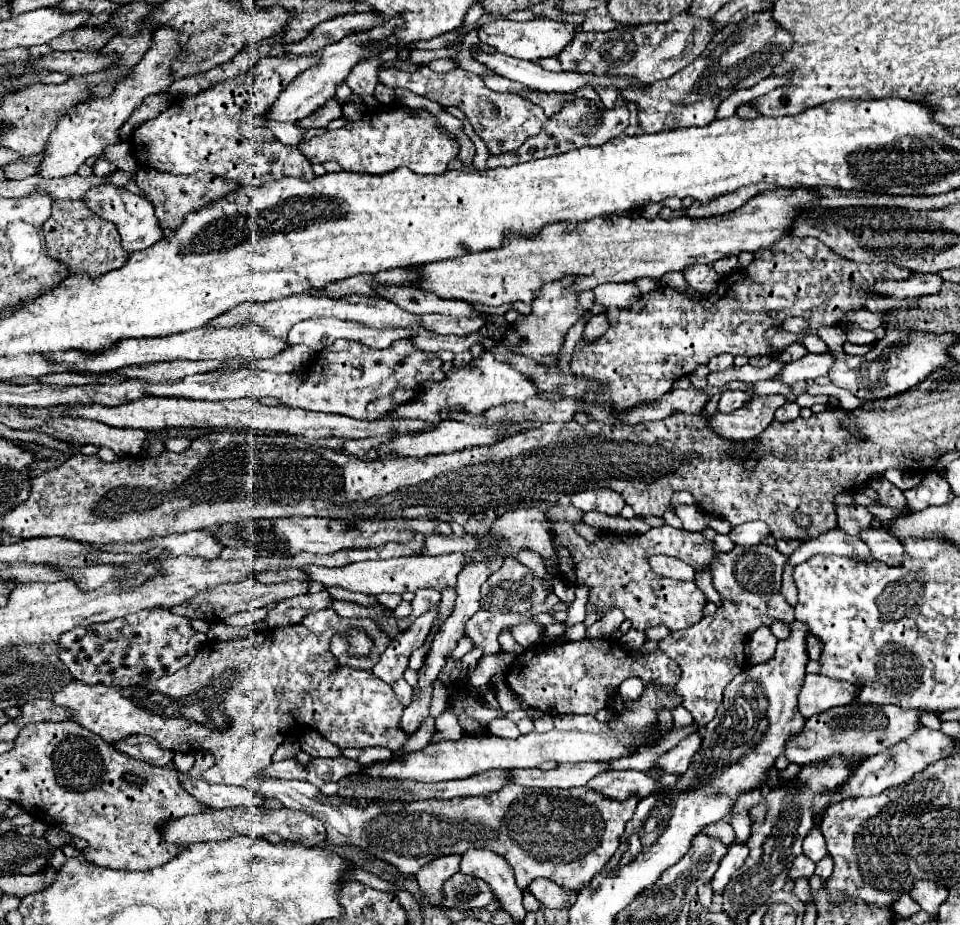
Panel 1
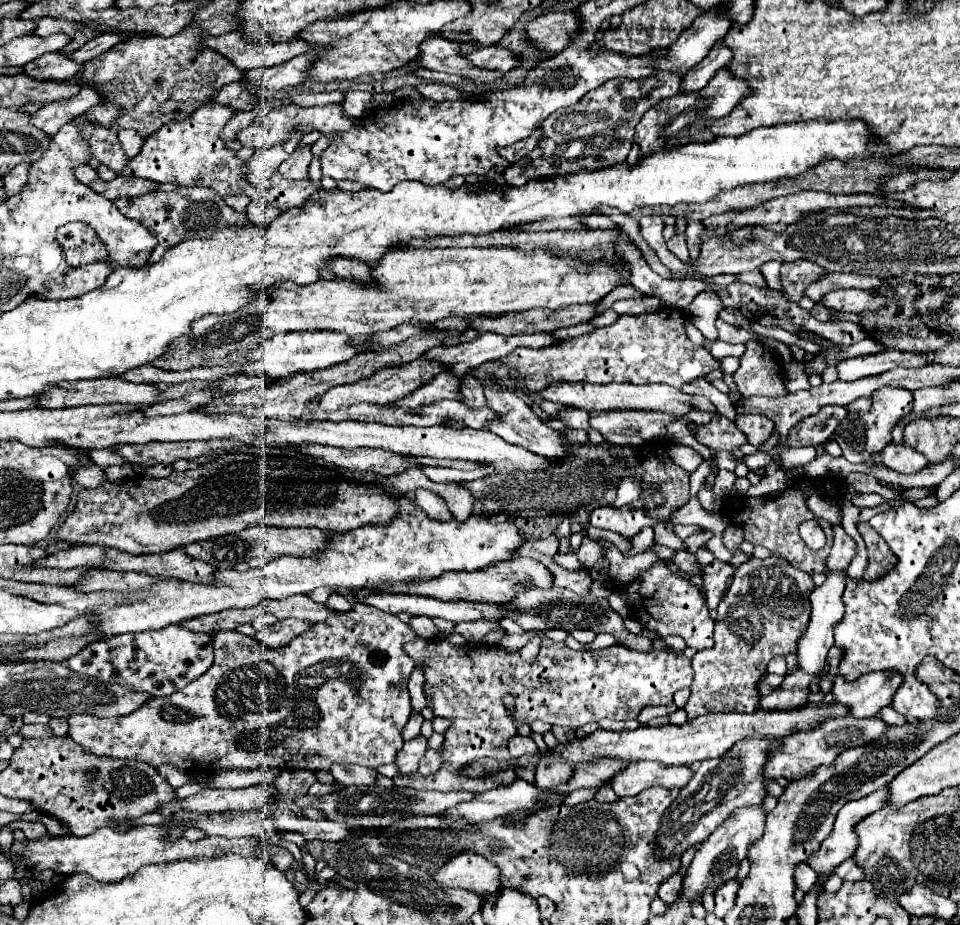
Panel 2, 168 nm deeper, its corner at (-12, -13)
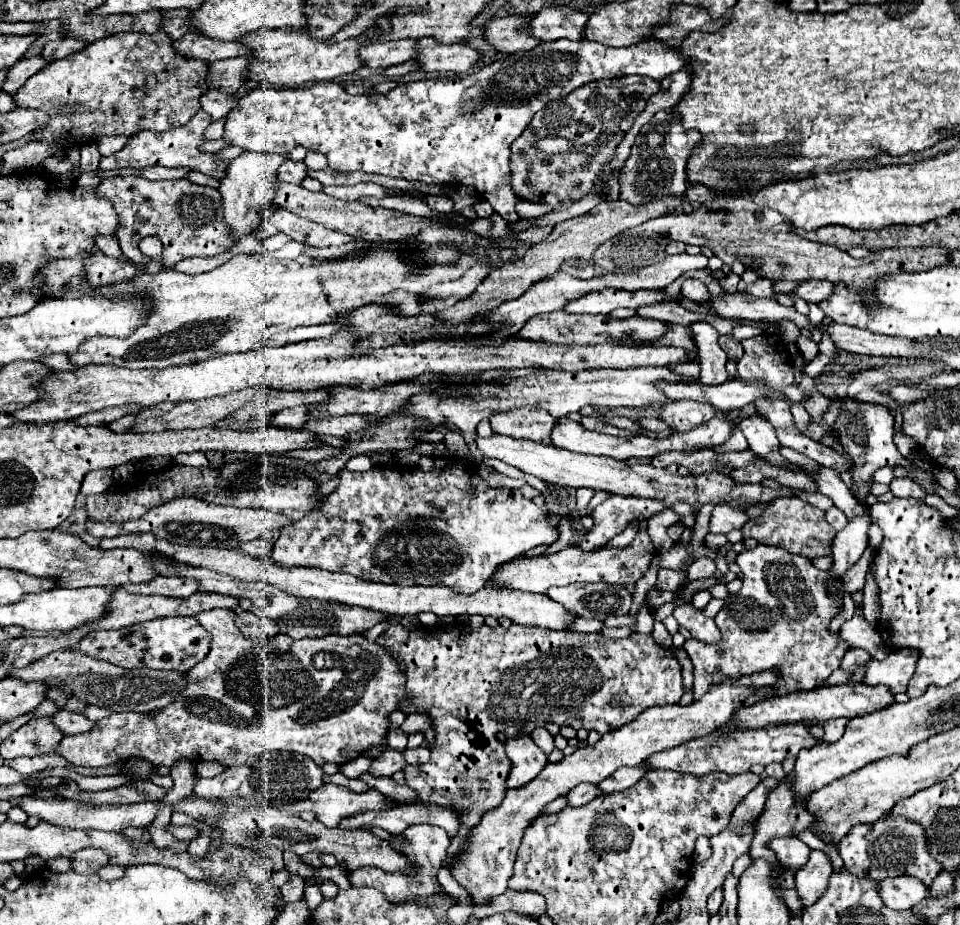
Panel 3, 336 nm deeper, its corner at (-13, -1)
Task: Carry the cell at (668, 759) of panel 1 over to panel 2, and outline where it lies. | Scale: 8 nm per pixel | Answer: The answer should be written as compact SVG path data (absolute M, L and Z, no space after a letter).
M631 764L613 778L611 788L619 798L623 798L623 796L635 796L651 786L685 788L691 778L693 770L687 766L665 768L665 764Z

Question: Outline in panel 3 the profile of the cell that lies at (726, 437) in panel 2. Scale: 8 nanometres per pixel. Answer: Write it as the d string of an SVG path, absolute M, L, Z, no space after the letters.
M678 400L678 402L666 402L660 418L666 424L674 426L678 432L690 432L702 426L714 414L716 414L716 408L712 404L702 404L694 400Z

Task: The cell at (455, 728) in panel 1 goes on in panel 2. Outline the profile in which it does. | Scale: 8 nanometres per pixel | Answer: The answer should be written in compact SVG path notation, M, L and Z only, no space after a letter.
M429 750L423 758L421 758L421 764L419 764L419 774L427 776L427 774L433 774L437 768L439 768L439 762L441 762L441 750Z

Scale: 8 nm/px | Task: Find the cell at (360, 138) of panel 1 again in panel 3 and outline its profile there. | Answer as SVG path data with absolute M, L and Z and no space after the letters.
M552 40L552 42L542 42L536 48L528 50L528 52L516 52L516 54L508 54L498 58L496 62L492 62L490 66L480 68L474 74L468 76L442 76L436 80L418 80L418 82L408 82L408 84L398 84L394 90L390 90L388 94L372 94L372 96L352 96L344 90L342 84L338 82L322 82L322 84L312 84L312 86L298 86L298 88L276 88L258 87L250 90L246 96L242 96L236 104L236 108L228 114L226 120L226 128L224 128L224 138L230 140L230 144L242 146L244 150L254 150L254 152L290 152L294 148L294 144L302 144L304 148L312 148L316 152L322 152L328 158L328 164L332 170L338 172L356 172L362 170L366 174L382 174L382 176L390 176L390 178L404 178L404 180L420 180L420 182L458 182L458 184L466 184L466 186L474 186L478 190L478 194L482 198L486 198L492 208L506 218L508 222L516 222L518 214L516 214L516 196L510 188L510 168L508 168L508 158L510 158L510 144L524 132L524 128L530 124L532 116L544 108L548 102L558 100L566 94L570 94L572 90L580 88L582 84L594 82L594 80L602 80L602 78L618 78L618 76L626 76L626 74L640 74L640 76L650 76L656 80L666 78L668 74L678 72L680 68L686 66L686 56L682 54L680 48L672 48L668 46L668 42L664 40L642 40L640 44L634 46L626 46L626 48L612 48L612 46L604 46L600 42L592 42L592 40Z

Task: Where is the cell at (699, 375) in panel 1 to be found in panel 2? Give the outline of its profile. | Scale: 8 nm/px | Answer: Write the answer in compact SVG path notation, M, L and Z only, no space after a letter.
M559 382L553 384L549 388L545 388L539 394L529 394L531 398L535 396L543 396L545 400L551 402L559 402L559 404L571 404L575 408L581 408L585 412L613 412L613 410L653 410L653 412L667 412L671 416L685 416L691 410L703 410L703 412L711 412L717 414L717 408L713 406L711 400L707 400L705 396L689 395L677 388L665 386L665 384L643 384L643 386L635 386L635 384L587 384L587 382Z

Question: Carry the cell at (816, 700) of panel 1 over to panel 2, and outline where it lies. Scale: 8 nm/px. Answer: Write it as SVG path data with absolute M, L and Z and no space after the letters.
M885 670L885 672L867 672L853 682L845 682L837 676L833 686L835 702L845 704L849 708L849 716L853 718L871 718L881 708L891 706L893 692L901 686L901 672Z

